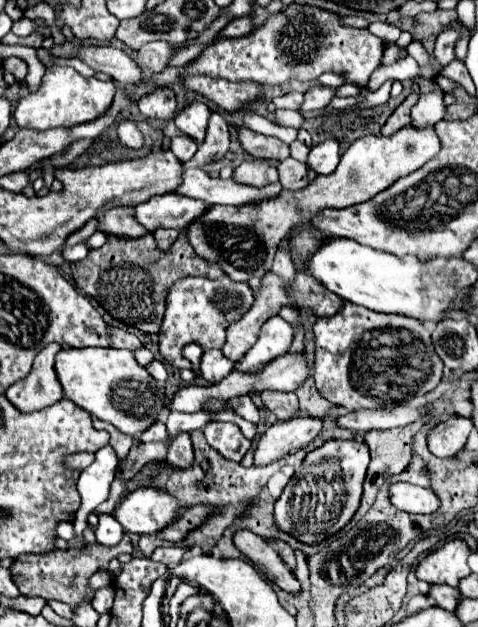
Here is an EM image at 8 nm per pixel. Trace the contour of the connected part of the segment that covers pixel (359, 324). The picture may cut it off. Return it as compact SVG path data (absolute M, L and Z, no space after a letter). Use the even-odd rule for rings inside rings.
M344 302L336 316L316 320L314 336L314 382L320 386L320 394L328 402L344 406L350 412L362 408L378 410L408 402L414 396L434 390L442 380L444 364L434 352L430 332L414 318L380 314Z

